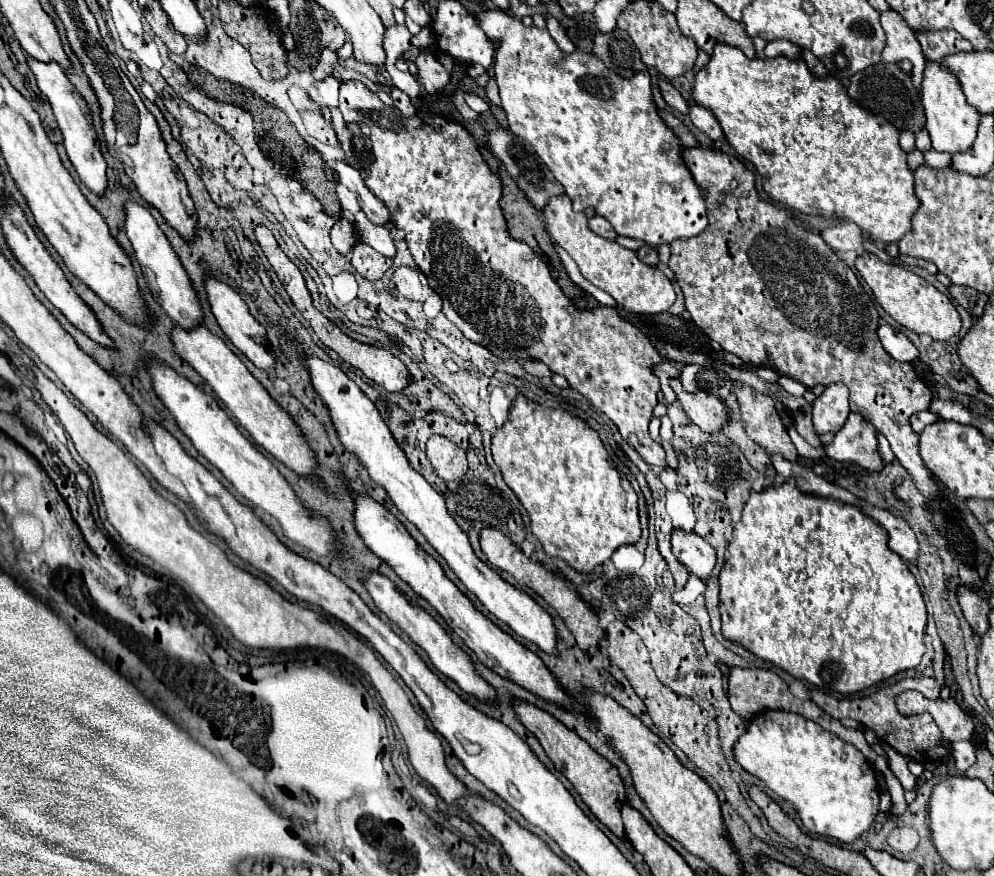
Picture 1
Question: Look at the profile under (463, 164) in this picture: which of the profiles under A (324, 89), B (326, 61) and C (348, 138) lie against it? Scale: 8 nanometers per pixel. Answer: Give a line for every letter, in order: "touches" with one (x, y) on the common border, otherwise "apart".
A: touches (339, 95)
B: touches (361, 82)
C: touches (371, 153)

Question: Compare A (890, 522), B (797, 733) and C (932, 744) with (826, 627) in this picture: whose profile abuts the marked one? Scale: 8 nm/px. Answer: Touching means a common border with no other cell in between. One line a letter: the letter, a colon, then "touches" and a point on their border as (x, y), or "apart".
A: touches (886, 532)
B: apart
C: touches (826, 691)

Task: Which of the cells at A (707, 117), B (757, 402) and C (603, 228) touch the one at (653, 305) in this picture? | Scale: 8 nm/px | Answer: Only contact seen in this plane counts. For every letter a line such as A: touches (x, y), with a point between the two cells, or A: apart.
A: apart
B: apart
C: touches (598, 234)

